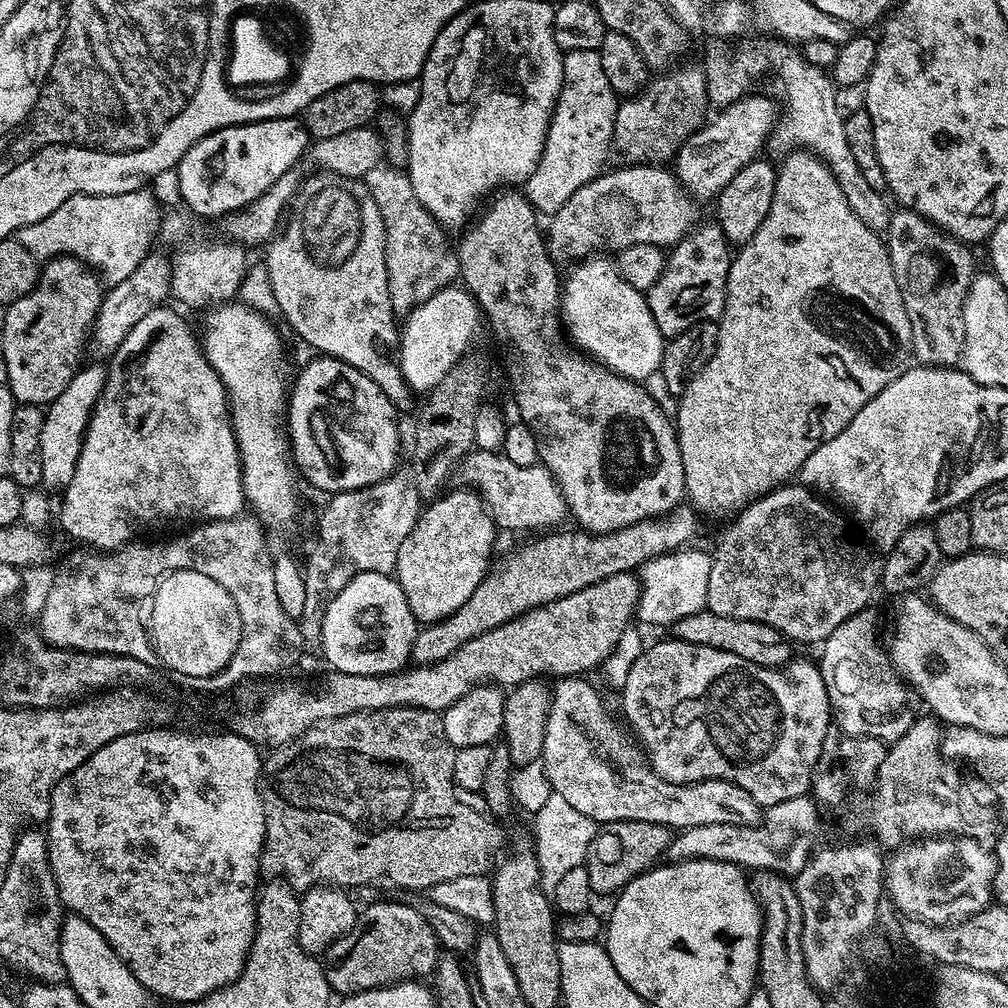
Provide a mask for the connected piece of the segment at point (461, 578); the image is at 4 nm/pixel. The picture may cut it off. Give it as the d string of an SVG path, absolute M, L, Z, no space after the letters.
M472 490L441 495L421 511L414 530L398 546L394 579L400 584L406 602L421 625L444 620L484 581L490 571L488 559L498 529L484 501Z

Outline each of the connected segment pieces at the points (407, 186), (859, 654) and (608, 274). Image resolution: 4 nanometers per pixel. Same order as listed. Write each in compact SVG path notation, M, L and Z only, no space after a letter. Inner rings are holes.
M381 166L370 170L362 182L374 198L384 223L384 249L386 250L386 278L390 290L390 306L397 317L407 317L435 292L455 285L460 275L457 249L448 241L449 233L443 223L435 220L418 202L409 173L399 168Z
M868 610L859 612L827 636L818 667L839 731L845 736L869 736L895 742L906 734L913 721L911 715L900 716L900 707L907 702L910 688L893 668L889 653L880 649L876 641L876 620L870 613Z
M596 254L591 258L581 259L573 268L576 269L569 274L568 280L566 276L563 281L560 297L562 324L567 335L568 332L572 335L571 343L596 363L609 368L611 372L617 372L627 380L647 381L648 376L659 369L666 343L665 336L660 333L654 322L654 314L650 314L647 295L623 280L615 263L607 255Z

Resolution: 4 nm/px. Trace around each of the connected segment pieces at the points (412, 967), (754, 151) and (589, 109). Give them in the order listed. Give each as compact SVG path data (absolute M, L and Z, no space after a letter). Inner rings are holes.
M388 900L385 904L372 904L361 911L356 918L356 927L348 935L335 940L323 953L322 967L328 985L336 994L368 992L371 988L387 988L389 984L412 982L417 978L431 977L438 959L438 941L430 922L420 913L419 907L408 904L394 904Z
M746 95L717 111L720 113L713 120L711 117L680 145L680 151L674 157L674 175L681 189L697 201L711 201L719 196L726 182L730 182L730 178L734 178L734 174L738 174L742 166L761 155L778 119L778 108L766 97L755 95Z
M576 50L563 55L563 86L551 109L544 152L538 166L524 183L524 193L537 213L551 216L588 181L603 173L608 152L612 150L614 122L620 98L603 73L598 50Z

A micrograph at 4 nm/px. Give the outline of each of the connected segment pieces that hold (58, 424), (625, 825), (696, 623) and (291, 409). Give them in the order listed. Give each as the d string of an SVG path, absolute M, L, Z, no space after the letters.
M77 371L68 388L53 404L47 405L44 413L44 484L67 486L74 478L74 470L79 458L79 450L84 445L84 431L88 428L88 419L92 416L98 398L104 393L101 373Z
M619 820L603 825L590 842L586 859L593 893L619 893L634 877L647 872L667 853L673 835L673 829L666 824Z
M703 610L696 614L690 614L688 617L682 617L671 625L671 635L687 644L721 648L730 654L738 654L738 658L746 658L758 666L766 666L767 668L783 669L793 659L793 645L788 637L783 636L774 626L766 626L762 622L742 620L736 614L723 616L720 612L723 611Z
M320 354L315 358L317 360L310 361L301 370L300 377L294 380L294 385L291 387L290 397L286 405L286 431L290 441L290 455L295 467L298 469L299 475L303 479L305 476L314 487L321 488L322 491L328 492L327 494L358 490L359 488L376 484L379 480L385 480L387 476L391 476L397 471L396 463L400 460L400 428L396 425L397 409L392 407L390 398L386 398L383 390L369 376L362 374L362 370L358 370L344 360L339 360L337 356Z

